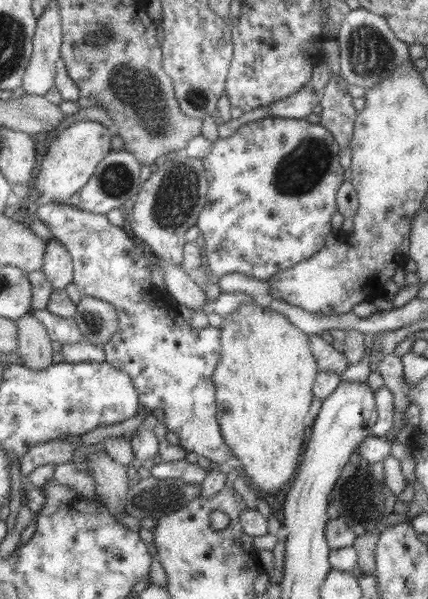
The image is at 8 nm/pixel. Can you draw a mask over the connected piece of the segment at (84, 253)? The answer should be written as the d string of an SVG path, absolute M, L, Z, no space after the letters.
M58 202L31 205L31 208L49 229L52 238L62 242L70 250L74 260L73 283L81 294L106 300L114 304L120 312L119 330L104 347L106 361L131 375L144 407L151 410L161 408L166 432L177 436L179 448L183 448L187 453L194 452L197 456L203 456L218 465L233 462L232 452L224 443L216 419L217 388L214 386L214 380L211 380L211 374L214 374L221 356L219 328L207 325L200 329L175 330L177 324L173 324L173 318L177 316L177 312L173 310L173 305L169 304L169 301L155 300L155 279L152 278L149 267L151 263L155 265L156 258L153 252L136 237L127 235L122 227L111 224L104 211L98 214L79 213L76 207Z

